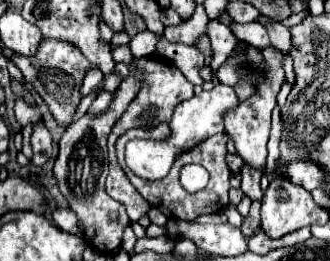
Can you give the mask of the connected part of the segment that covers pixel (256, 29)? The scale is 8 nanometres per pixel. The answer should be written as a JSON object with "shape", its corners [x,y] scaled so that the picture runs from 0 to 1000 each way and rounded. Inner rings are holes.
{"shape":[[[706,88],[700,119],[718,149],[742,149],[755,172],[773,172],[785,188],[815,172],[815,134],[809,134],[809,103],[797,103],[791,88],[755,88],[755,96],[730,96],[730,88]]]}

